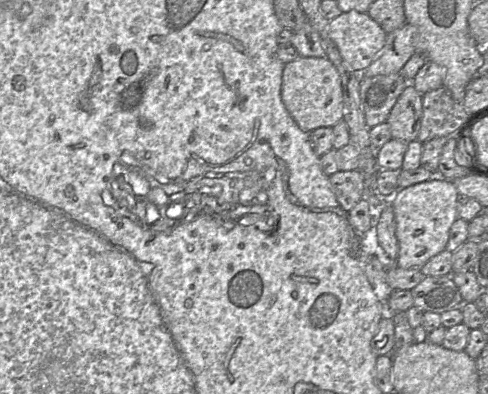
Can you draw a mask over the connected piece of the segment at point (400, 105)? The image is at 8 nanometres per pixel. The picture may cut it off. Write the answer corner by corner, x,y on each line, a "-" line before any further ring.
408,83
392,107
387,123
392,138
405,143
418,140
422,120
422,94

